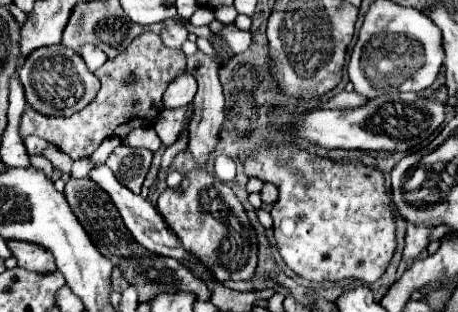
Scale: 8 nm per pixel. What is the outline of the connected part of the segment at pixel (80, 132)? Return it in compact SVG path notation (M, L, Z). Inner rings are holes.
M143 32L131 42L131 46L125 52L121 52L113 60L107 60L95 72L97 78L101 80L101 90L91 104L87 104L83 110L75 112L69 118L43 116L35 112L31 106L25 106L21 114L19 136L21 140L25 140L27 136L35 134L63 148L63 152L69 154L73 160L87 158L105 138L125 140L135 128L155 126L161 110L165 108L163 92L177 76L185 72L185 68L187 68L187 56L181 50L165 48L161 36L155 32ZM127 74L135 74L135 82L123 84Z

